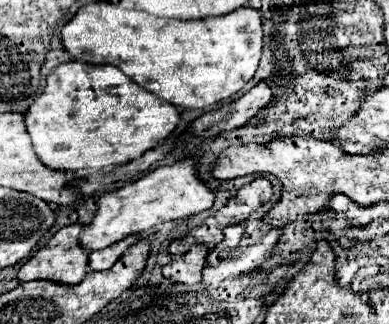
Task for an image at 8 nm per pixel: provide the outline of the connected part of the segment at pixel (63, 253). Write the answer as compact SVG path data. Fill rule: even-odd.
M79 242L57 244L57 246L43 246L33 258L29 258L19 268L17 278L23 280L23 282L41 280L43 278L43 280L53 280L53 282L63 282L63 284L79 284L87 276L87 268L71 268L71 266L67 266L67 264L73 264L73 262L67 262L67 258L71 258L71 254L75 254L75 258L79 258L79 262L85 262L85 258L87 258L87 252L79 246Z

